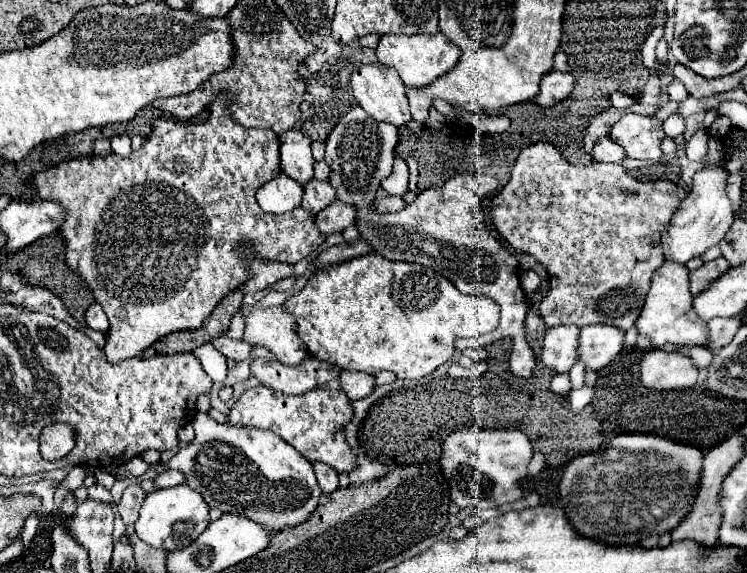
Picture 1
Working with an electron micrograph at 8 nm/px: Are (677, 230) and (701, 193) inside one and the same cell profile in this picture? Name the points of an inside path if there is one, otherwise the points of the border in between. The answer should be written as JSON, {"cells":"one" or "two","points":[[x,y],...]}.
{"cells":"one","points":[[678,231],[697,227]]}

